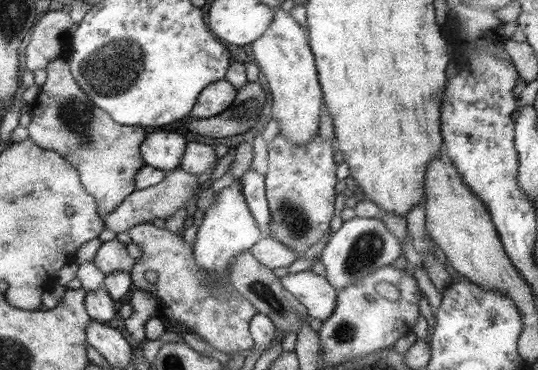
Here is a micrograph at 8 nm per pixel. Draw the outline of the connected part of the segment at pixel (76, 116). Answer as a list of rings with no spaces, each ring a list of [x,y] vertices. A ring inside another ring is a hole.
[[[53,60],[45,71],[46,82],[41,86],[40,95],[31,106],[33,116],[28,127],[29,138],[39,147],[62,155],[79,172],[81,185],[96,199],[99,215],[105,223],[105,217],[115,211],[130,193],[137,190],[134,177],[144,166],[140,145],[146,139],[145,131],[138,126],[115,123],[108,113],[97,107],[75,81],[67,60]]]

